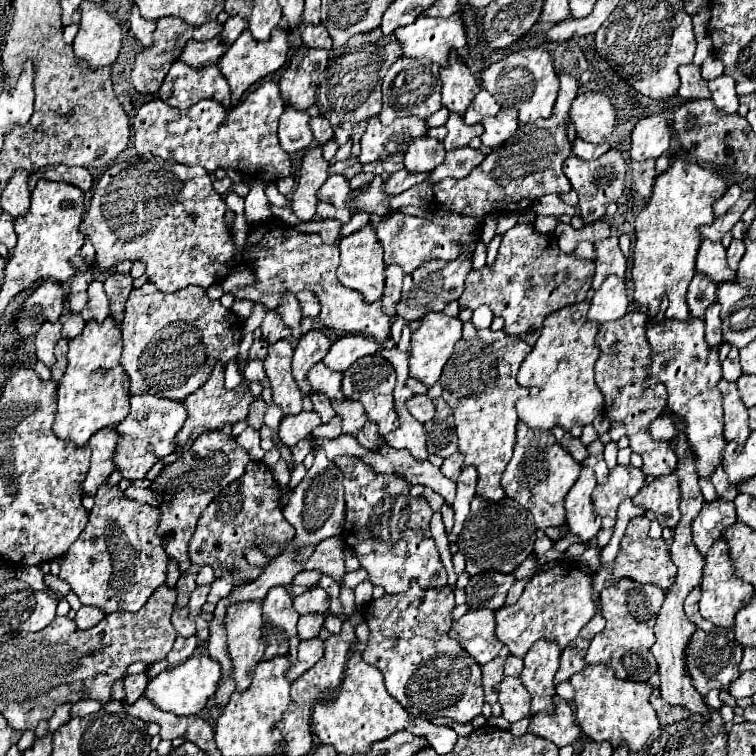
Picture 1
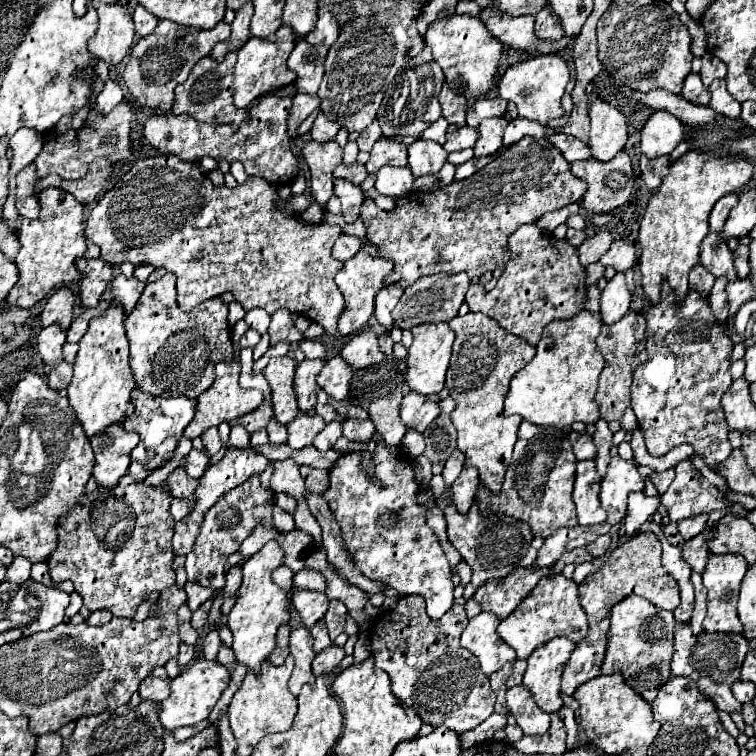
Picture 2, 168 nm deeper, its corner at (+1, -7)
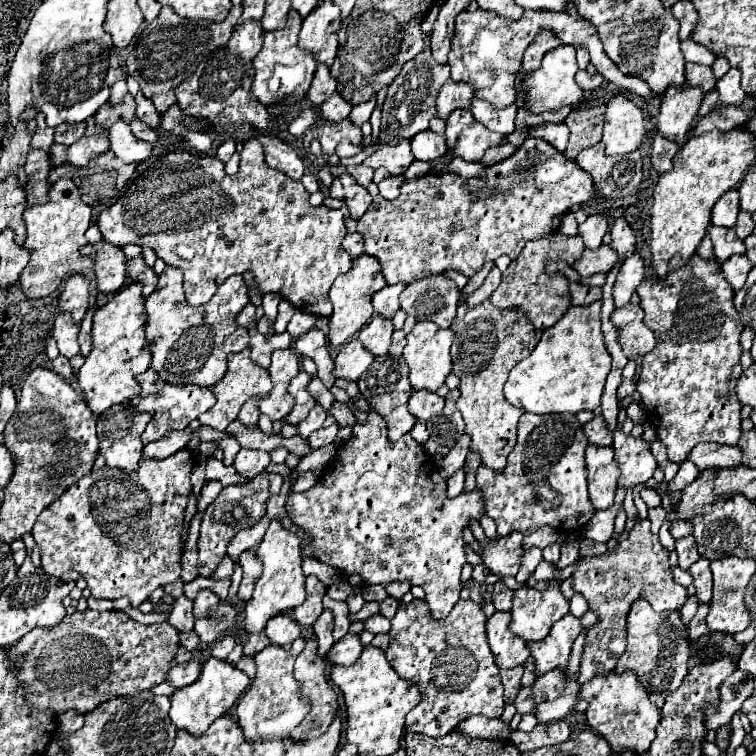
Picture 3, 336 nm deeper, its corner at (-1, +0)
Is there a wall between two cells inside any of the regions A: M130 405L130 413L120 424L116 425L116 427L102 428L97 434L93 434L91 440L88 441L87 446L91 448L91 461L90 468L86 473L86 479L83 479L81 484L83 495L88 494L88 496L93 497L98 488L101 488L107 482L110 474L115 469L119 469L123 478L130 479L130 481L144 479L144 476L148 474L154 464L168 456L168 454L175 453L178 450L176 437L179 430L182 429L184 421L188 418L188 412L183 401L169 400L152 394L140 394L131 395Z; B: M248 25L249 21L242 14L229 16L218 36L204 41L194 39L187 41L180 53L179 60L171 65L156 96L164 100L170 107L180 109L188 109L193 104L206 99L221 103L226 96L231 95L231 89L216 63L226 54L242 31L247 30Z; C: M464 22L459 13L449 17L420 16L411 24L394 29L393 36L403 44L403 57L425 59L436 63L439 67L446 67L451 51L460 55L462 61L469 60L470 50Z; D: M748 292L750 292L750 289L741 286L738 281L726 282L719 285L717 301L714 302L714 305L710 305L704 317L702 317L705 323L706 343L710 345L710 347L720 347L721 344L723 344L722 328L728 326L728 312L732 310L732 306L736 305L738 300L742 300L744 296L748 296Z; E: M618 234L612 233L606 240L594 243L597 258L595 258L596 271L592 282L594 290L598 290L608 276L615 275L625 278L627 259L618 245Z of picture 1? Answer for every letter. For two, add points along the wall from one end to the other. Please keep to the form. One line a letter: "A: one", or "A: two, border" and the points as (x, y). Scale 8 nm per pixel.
A: two, border (115, 427), (118, 434), (113, 456), (115, 468)
B: two, border (179, 60), (194, 67), (215, 64)
C: one
D: two, border (717, 300), (720, 307), (722, 327)
E: one

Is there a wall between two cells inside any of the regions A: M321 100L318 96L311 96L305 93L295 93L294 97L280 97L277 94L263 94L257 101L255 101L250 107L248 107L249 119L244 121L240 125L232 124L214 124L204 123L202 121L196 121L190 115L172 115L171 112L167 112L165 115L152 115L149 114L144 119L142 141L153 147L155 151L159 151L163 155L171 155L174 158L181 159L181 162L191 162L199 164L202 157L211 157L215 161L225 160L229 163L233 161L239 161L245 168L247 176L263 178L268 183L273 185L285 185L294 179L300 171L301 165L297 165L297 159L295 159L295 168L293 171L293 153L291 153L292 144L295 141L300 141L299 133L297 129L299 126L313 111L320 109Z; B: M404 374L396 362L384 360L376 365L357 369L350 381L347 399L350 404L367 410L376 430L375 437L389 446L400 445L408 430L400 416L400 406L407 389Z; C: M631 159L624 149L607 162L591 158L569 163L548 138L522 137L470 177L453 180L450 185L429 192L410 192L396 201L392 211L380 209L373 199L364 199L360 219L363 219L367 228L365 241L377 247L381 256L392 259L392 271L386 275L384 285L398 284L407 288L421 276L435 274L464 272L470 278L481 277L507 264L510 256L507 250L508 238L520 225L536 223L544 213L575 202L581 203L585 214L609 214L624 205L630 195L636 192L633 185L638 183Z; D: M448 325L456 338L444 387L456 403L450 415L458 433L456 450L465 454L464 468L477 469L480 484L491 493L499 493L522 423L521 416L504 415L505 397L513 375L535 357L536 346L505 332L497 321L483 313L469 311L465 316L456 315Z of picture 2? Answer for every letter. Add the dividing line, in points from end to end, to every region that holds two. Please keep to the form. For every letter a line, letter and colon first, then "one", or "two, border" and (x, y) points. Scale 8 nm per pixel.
A: two, border (292, 97), (285, 123), (286, 134), (292, 143)
B: one
C: two, border (570, 163), (569, 170), (585, 184), (585, 190), (581, 195), (580, 201)
D: one

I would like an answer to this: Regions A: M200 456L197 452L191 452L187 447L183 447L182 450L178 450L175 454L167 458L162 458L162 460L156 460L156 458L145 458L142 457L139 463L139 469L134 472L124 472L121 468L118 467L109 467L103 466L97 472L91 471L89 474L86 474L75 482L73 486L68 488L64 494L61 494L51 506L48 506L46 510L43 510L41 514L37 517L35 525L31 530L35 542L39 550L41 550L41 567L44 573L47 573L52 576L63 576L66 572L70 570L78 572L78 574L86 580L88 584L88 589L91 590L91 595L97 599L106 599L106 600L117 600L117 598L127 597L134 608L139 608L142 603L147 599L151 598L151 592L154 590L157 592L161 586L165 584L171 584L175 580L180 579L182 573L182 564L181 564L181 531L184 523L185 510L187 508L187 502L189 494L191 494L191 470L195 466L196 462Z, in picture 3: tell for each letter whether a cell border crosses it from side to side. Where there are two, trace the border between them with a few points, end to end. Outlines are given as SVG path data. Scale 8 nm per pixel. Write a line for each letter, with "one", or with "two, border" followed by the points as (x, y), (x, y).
A: one

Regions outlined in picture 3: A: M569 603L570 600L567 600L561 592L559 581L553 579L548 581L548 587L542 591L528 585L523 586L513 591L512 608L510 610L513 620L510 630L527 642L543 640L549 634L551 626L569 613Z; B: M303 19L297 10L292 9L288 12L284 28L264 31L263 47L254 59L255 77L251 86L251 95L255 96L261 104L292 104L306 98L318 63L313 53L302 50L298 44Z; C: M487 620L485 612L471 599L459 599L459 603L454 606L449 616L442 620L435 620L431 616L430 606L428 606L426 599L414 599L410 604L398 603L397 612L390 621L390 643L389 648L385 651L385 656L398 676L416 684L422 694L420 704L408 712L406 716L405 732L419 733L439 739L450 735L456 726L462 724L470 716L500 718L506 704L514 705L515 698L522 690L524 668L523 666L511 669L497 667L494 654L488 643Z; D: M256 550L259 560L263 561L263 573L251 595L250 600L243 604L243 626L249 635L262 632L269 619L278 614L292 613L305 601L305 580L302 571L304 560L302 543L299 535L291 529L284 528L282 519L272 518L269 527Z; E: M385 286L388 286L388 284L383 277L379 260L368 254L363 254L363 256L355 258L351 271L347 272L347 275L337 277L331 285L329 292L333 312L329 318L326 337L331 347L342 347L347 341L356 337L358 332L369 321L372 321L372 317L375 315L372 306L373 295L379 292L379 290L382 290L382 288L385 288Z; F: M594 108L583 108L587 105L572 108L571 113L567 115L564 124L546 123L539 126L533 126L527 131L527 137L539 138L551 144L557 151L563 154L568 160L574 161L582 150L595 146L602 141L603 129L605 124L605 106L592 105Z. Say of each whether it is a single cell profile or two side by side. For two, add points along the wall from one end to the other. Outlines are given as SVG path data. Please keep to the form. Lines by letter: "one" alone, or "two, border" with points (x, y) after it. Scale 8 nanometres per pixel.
A: one
B: one
C: two, border (500, 669), (499, 675), (503, 686), (503, 700), (505, 704)
D: one
E: one
F: two, border (564, 122), (569, 134), (562, 153)

